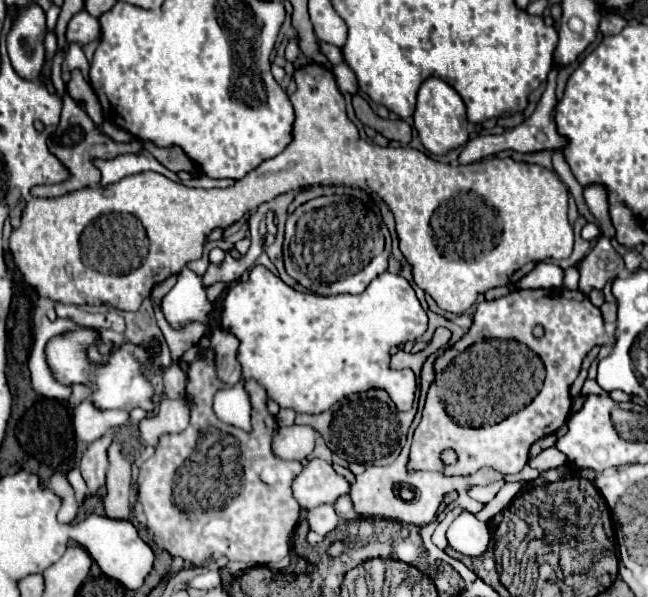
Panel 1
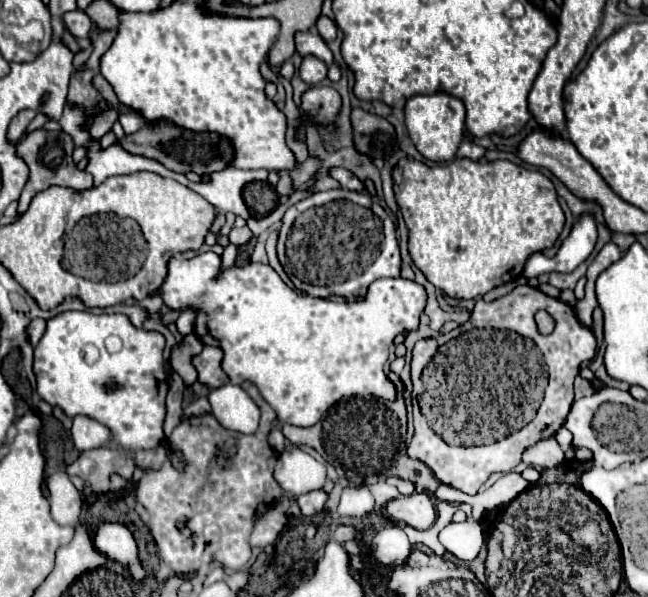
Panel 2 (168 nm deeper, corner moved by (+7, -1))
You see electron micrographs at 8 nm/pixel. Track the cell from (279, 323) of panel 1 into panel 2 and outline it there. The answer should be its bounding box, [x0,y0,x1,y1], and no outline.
[161,253,427,427]

